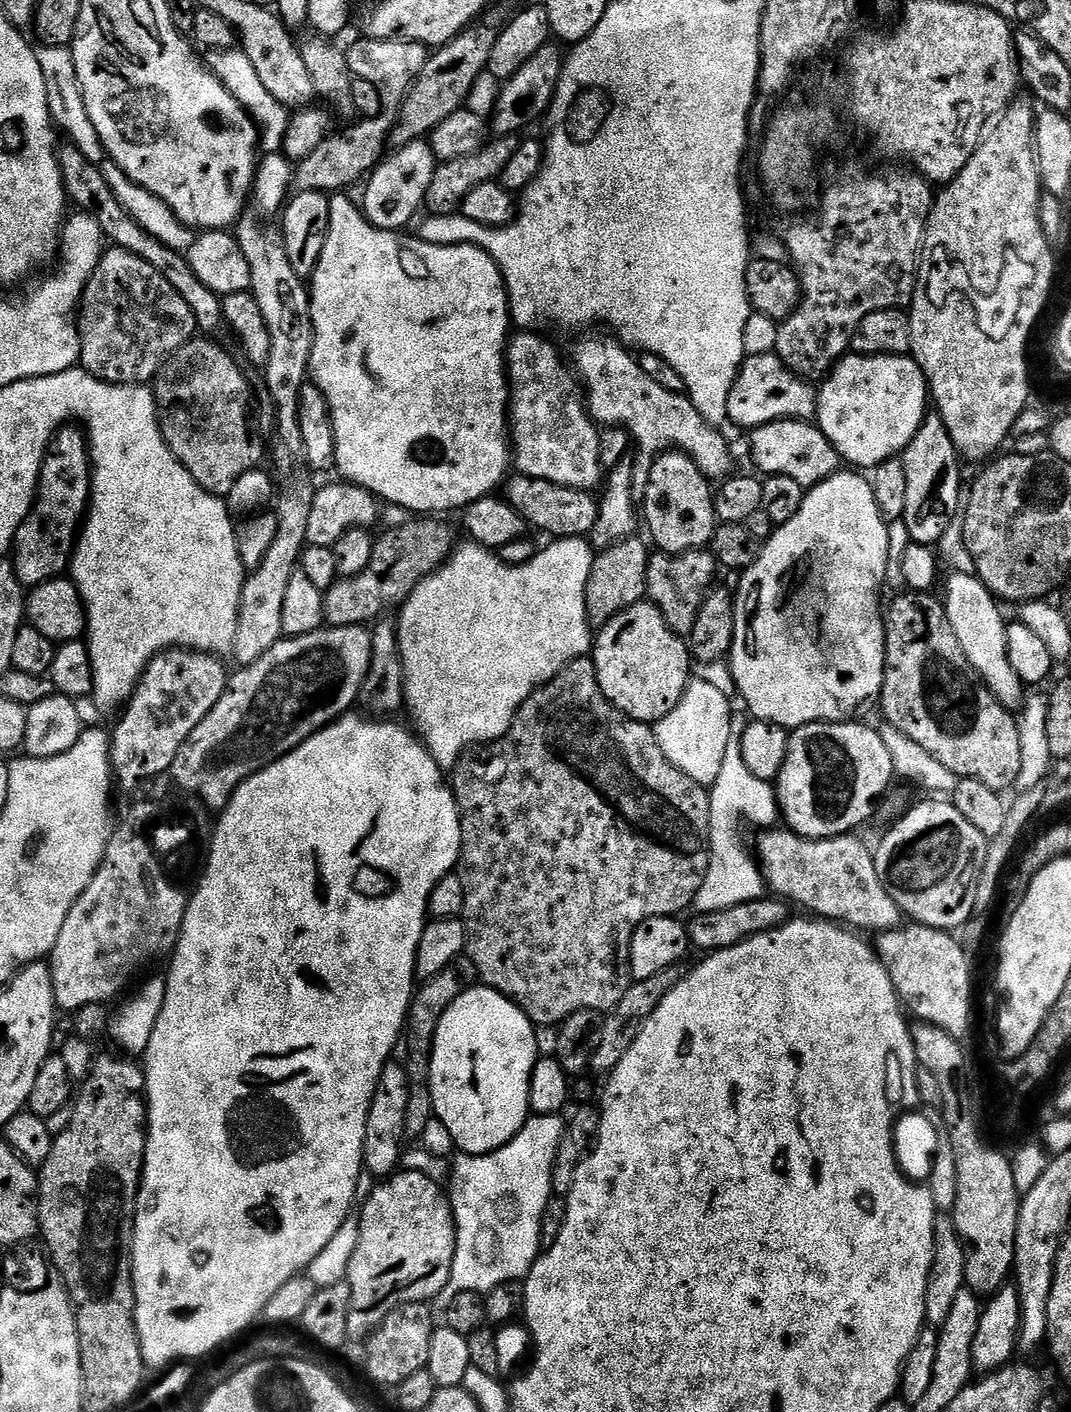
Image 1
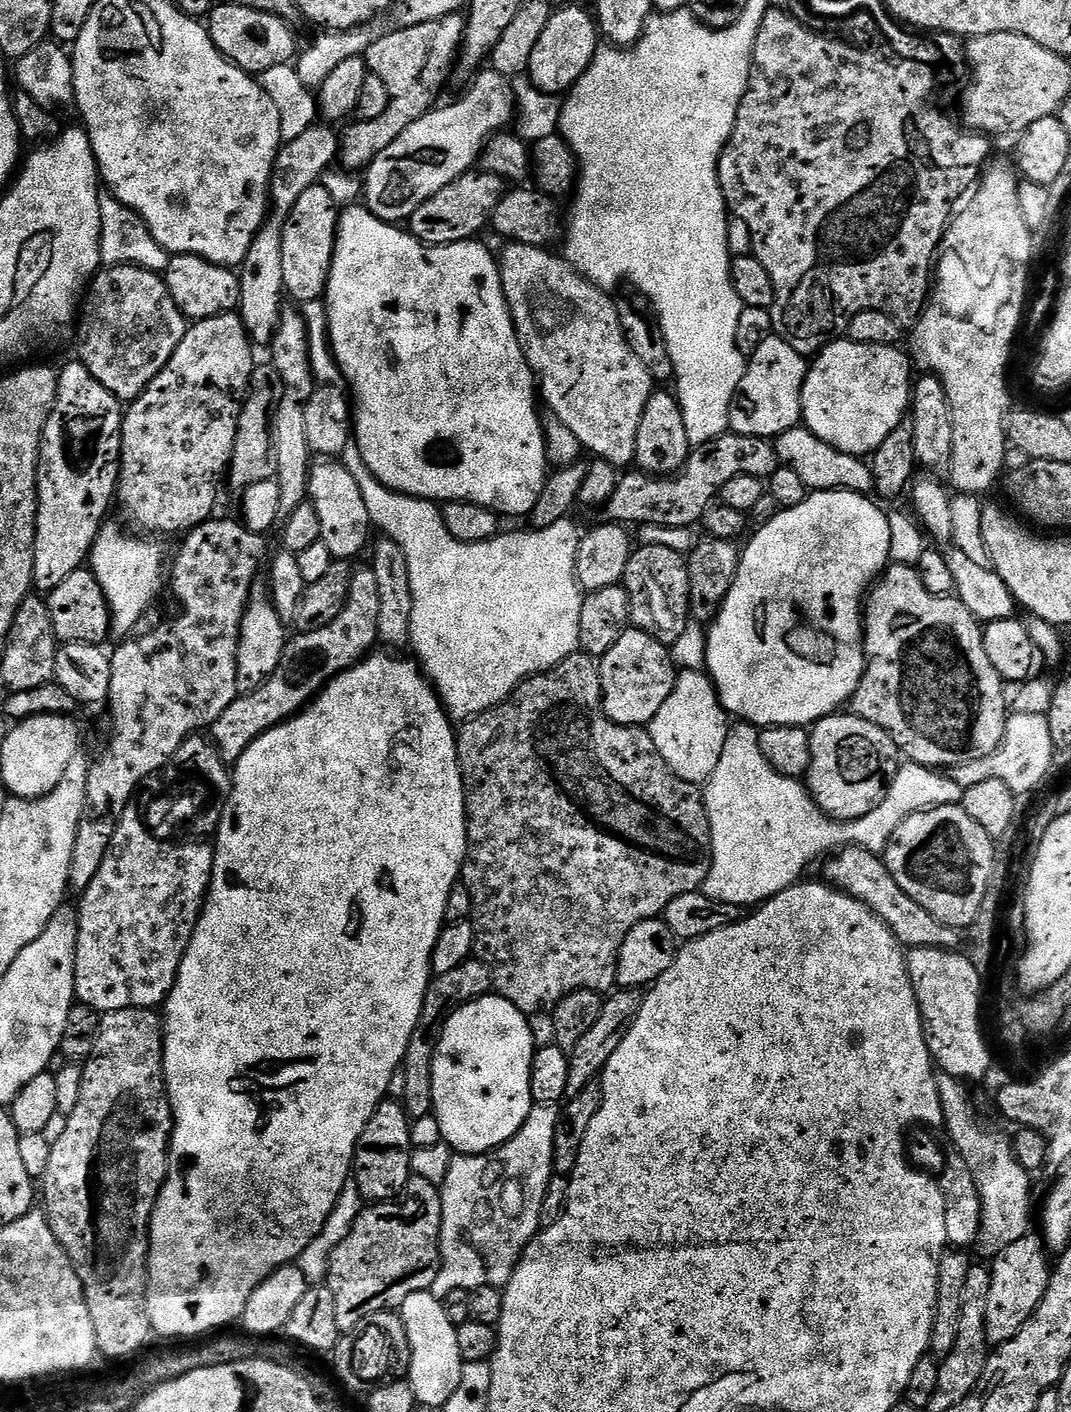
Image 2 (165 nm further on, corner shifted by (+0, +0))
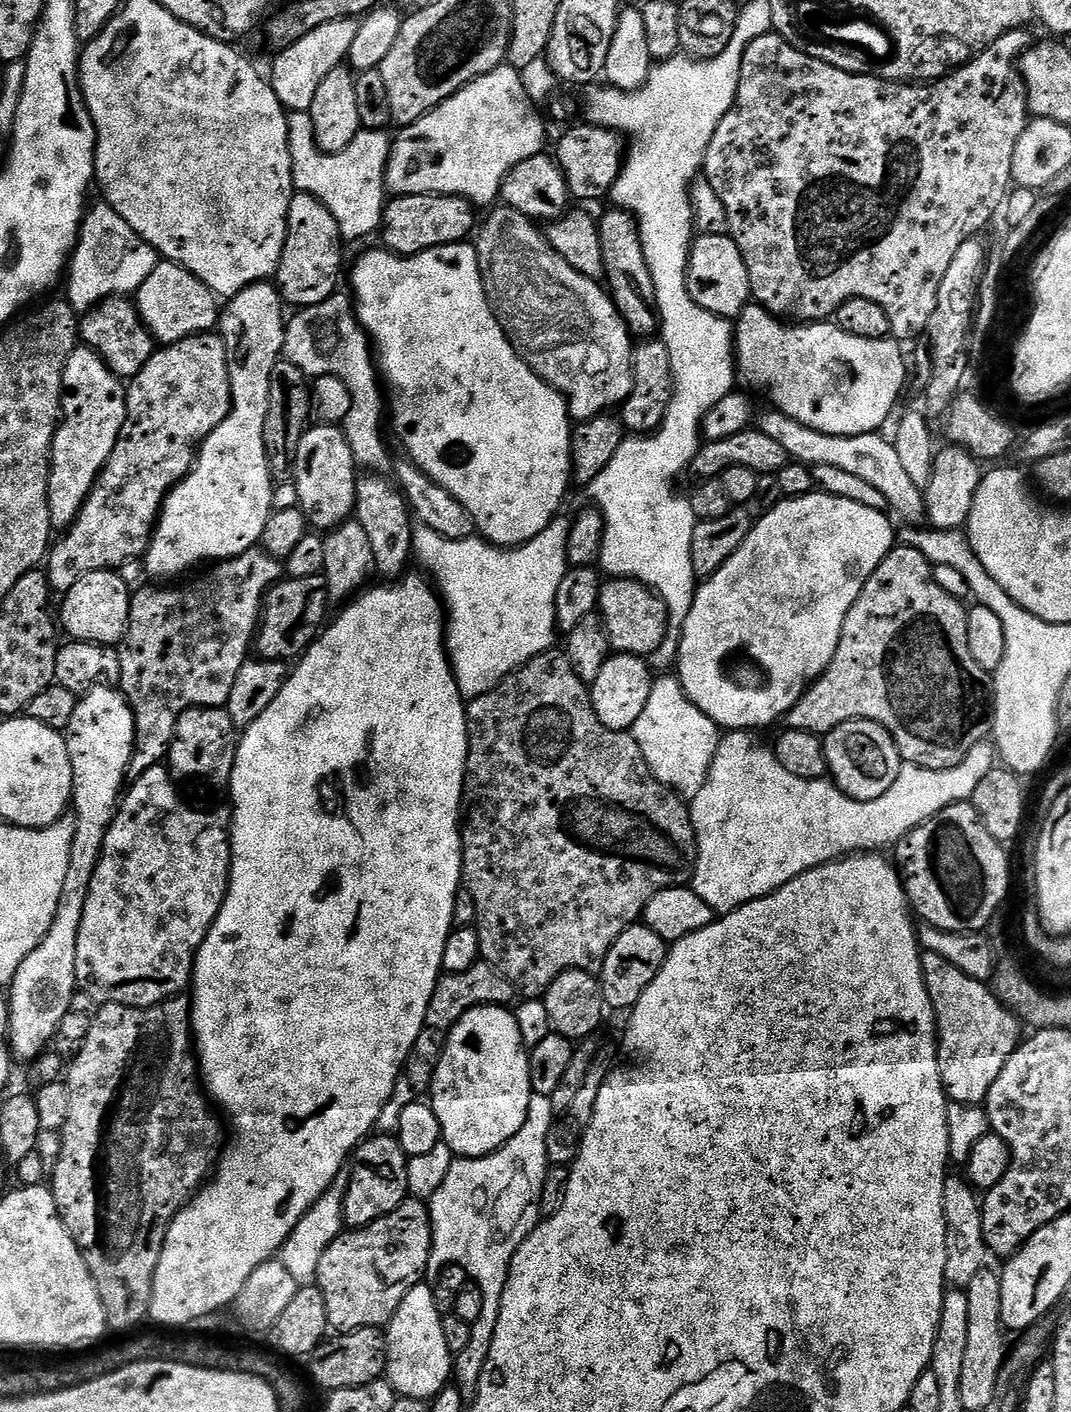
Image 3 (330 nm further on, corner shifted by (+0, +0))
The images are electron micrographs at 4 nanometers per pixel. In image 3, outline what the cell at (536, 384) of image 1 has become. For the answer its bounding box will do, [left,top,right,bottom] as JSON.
[474,206,634,421]

